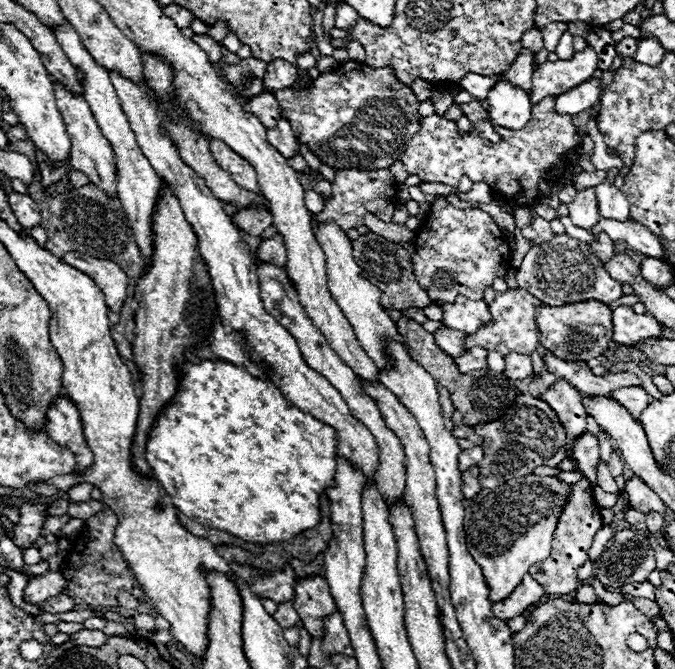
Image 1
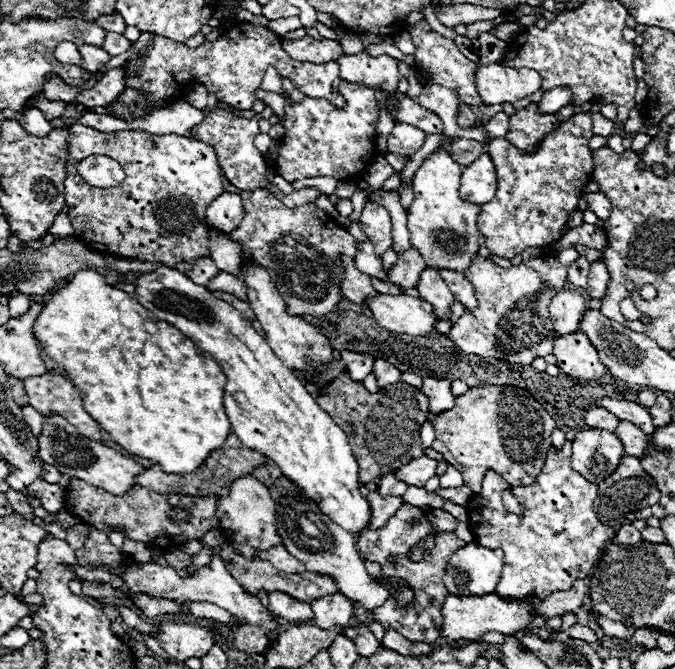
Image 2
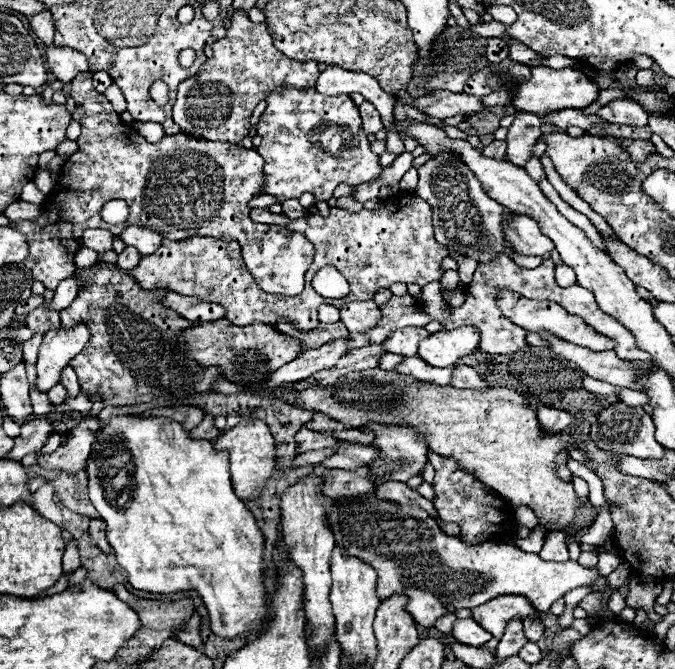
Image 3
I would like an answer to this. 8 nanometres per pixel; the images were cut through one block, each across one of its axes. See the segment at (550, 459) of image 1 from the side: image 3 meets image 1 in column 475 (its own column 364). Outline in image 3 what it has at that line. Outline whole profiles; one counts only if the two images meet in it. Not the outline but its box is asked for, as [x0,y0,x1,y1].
[364,424,428,484]

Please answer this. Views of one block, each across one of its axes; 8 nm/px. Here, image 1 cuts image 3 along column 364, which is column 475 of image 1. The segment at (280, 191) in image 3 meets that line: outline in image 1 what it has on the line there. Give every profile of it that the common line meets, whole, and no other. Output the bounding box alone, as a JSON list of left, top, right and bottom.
[402,98,578,206]

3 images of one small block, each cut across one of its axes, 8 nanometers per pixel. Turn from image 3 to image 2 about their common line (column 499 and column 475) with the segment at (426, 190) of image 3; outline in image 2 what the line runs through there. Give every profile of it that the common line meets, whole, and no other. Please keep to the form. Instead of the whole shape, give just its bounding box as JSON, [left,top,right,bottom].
[408,146,480,272]

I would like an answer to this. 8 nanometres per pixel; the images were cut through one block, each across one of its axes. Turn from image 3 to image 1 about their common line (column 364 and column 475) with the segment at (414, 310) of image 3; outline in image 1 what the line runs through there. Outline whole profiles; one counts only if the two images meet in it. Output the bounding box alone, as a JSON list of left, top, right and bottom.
[464,288,542,356]

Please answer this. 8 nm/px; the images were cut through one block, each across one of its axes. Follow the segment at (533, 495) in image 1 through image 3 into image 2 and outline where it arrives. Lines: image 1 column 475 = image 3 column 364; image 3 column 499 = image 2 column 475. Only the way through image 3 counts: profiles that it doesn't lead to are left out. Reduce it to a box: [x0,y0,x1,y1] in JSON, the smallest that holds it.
[446,542,504,596]

